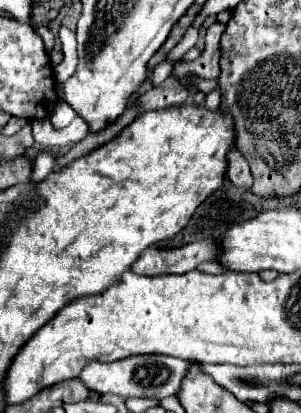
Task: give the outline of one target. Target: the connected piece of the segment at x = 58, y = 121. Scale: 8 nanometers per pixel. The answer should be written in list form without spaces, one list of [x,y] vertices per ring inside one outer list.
[[[57,103],[57,105],[55,105],[55,111],[51,113],[49,119],[51,119],[51,123],[53,123],[55,129],[63,129],[63,127],[67,127],[75,117],[77,117],[77,113],[75,113],[69,105]]]

